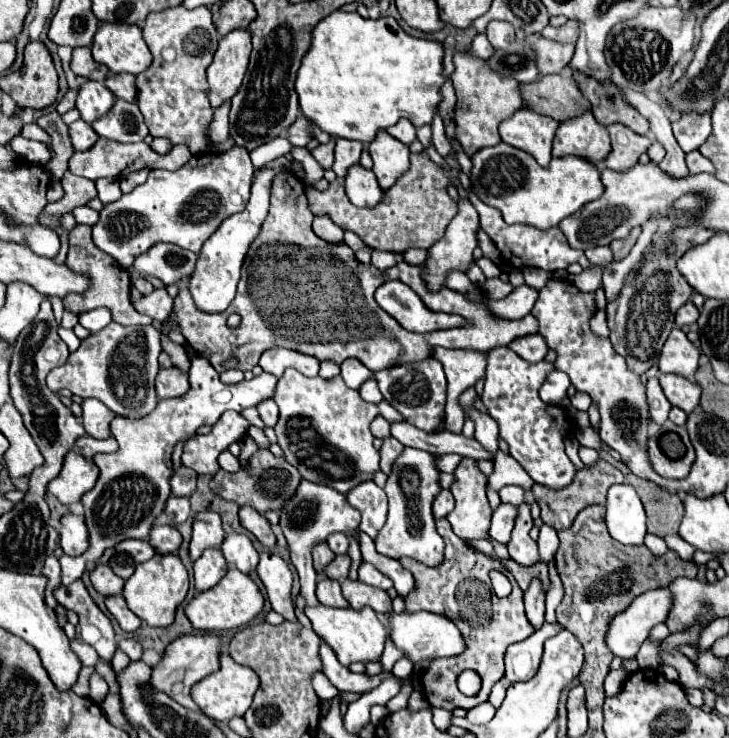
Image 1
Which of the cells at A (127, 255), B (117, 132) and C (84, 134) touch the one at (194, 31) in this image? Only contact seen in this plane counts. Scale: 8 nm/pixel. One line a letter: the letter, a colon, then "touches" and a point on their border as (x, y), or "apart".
A: touches (202, 153)
B: touches (143, 117)
C: apart

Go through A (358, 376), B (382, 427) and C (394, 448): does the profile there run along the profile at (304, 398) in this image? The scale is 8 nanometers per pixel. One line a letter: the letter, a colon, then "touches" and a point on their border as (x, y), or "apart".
A: touches (347, 384)
B: touches (370, 425)
C: touches (379, 459)

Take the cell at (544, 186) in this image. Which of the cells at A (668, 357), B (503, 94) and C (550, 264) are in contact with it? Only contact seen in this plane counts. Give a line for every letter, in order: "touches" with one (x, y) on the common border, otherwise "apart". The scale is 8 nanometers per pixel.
A: apart
B: touches (485, 146)
C: touches (500, 211)

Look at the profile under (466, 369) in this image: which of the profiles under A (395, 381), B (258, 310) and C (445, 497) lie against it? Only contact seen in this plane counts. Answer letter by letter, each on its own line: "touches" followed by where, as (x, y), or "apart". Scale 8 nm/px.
A: touches (445, 381)
B: touches (458, 348)
C: apart

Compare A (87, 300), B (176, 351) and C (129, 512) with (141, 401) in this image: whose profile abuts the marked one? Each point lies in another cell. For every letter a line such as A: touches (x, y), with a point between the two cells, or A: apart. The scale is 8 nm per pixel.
A: touches (131, 325)
B: touches (161, 342)
C: touches (140, 417)

